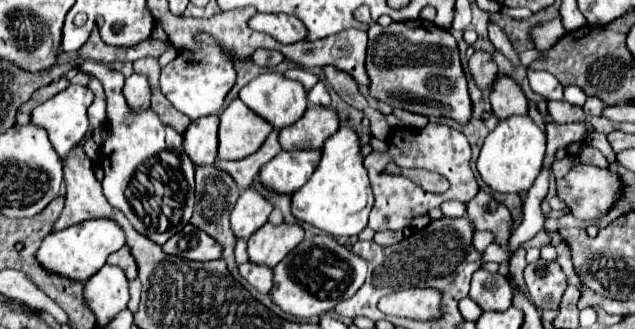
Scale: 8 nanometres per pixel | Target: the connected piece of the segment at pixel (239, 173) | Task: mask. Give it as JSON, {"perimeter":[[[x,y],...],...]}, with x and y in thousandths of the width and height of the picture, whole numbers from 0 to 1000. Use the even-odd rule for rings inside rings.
{"perimeter":[[[433,389],[433,395],[420,413],[417,438],[414,438],[402,468],[383,480],[383,486],[370,486],[370,492],[345,492],[345,505],[348,505],[351,517],[361,517],[361,529],[364,529],[367,547],[373,553],[376,578],[389,578],[389,571],[398,559],[398,547],[402,547],[402,535],[408,529],[408,517],[411,517],[427,480],[433,480],[439,462],[443,462],[439,395]]]}

